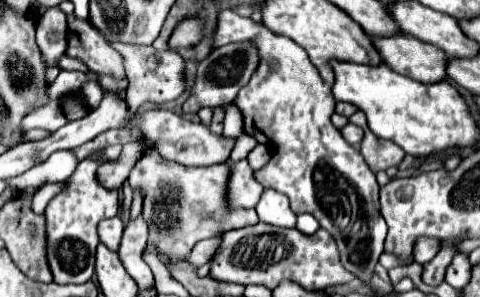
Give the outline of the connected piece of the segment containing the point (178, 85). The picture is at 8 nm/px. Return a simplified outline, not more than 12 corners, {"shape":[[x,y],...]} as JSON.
{"shape":[[112,44],[130,72],[126,106],[170,102],[186,90],[176,50]]}

